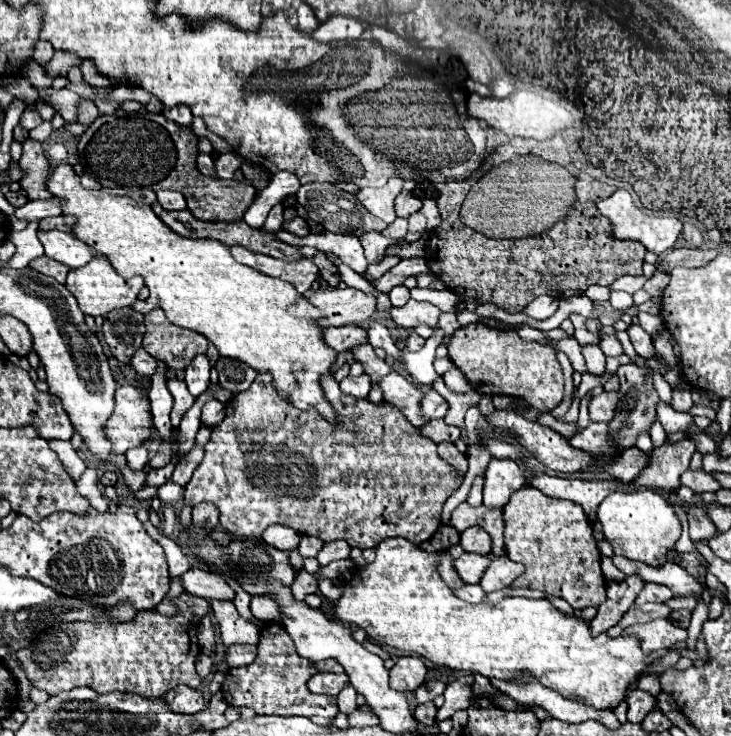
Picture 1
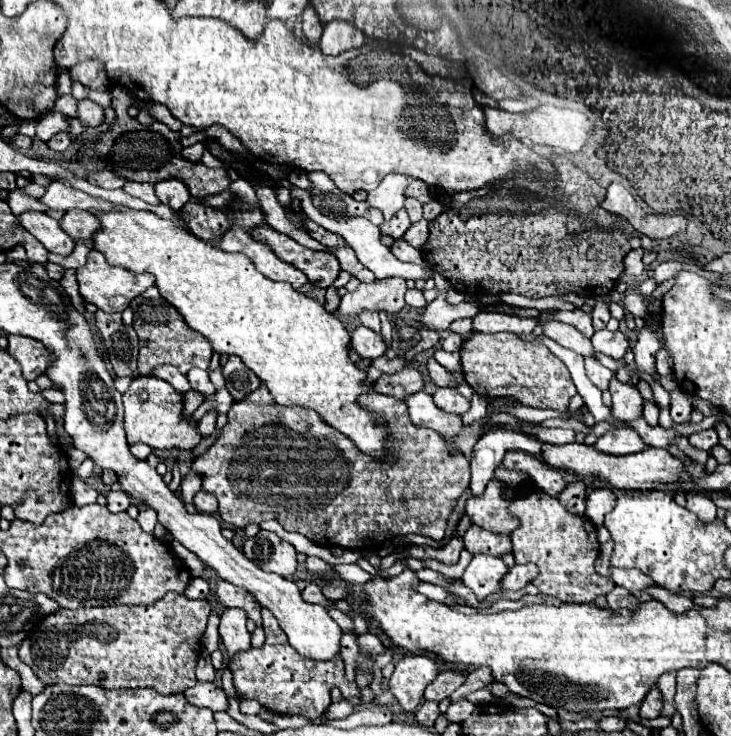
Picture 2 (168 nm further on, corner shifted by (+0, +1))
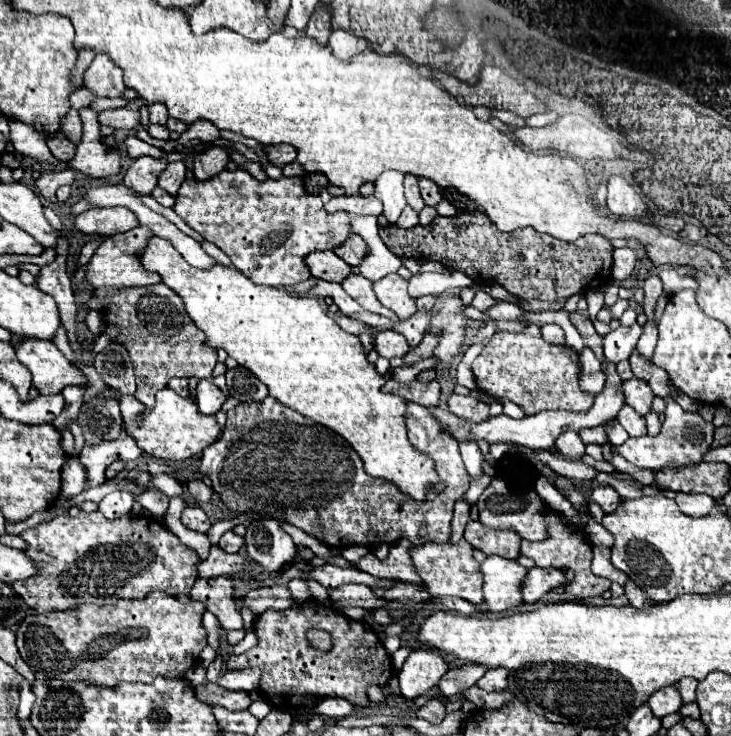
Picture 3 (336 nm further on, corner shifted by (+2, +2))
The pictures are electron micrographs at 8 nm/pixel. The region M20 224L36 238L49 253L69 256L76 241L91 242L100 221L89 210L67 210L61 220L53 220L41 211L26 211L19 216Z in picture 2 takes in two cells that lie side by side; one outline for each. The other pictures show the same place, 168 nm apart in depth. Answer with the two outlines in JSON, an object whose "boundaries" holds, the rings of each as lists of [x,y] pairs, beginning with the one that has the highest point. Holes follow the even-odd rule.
{"boundaries":[[[[73,209],[63,214],[59,225],[74,241],[91,242],[96,231],[101,227],[100,221],[89,210]]],[[[26,211],[19,216],[20,224],[31,237],[36,238],[49,253],[69,256],[76,241],[60,228],[59,221],[53,220],[41,211]]]]}

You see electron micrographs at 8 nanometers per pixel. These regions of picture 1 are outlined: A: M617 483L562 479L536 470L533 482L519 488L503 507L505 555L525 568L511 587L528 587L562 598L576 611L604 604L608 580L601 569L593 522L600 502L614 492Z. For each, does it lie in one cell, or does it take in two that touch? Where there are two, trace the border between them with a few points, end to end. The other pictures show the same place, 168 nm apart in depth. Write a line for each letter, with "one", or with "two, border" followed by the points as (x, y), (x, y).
A: two, border (530, 486), (534, 486), (550, 496), (576, 501), (592, 522)

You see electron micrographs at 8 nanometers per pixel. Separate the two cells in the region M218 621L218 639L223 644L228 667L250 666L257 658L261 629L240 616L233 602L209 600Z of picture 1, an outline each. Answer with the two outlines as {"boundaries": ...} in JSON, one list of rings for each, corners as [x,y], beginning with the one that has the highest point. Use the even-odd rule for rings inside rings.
{"boundaries":[[[[214,599],[209,602],[218,621],[218,639],[224,649],[236,643],[257,646],[261,629],[241,617],[233,602]]],[[[236,643],[226,646],[224,657],[228,667],[236,668],[250,666],[257,658],[257,646]]]]}

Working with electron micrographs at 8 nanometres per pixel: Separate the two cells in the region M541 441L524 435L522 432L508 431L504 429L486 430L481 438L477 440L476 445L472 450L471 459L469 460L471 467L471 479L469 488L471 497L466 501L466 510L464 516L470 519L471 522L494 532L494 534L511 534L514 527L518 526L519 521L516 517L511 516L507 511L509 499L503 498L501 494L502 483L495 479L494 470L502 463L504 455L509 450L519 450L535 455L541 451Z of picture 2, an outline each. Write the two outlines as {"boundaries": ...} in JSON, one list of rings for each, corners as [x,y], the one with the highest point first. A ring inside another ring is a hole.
{"boundaries":[[[[504,429],[486,430],[472,450],[471,479],[469,488],[472,495],[482,495],[490,480],[495,479],[494,470],[502,463],[509,450],[519,450],[535,455],[541,451],[541,441],[522,432]]],[[[490,480],[482,495],[471,495],[468,498],[464,516],[484,530],[509,535],[519,521],[508,513],[510,500],[503,498],[501,490],[501,481]]]]}

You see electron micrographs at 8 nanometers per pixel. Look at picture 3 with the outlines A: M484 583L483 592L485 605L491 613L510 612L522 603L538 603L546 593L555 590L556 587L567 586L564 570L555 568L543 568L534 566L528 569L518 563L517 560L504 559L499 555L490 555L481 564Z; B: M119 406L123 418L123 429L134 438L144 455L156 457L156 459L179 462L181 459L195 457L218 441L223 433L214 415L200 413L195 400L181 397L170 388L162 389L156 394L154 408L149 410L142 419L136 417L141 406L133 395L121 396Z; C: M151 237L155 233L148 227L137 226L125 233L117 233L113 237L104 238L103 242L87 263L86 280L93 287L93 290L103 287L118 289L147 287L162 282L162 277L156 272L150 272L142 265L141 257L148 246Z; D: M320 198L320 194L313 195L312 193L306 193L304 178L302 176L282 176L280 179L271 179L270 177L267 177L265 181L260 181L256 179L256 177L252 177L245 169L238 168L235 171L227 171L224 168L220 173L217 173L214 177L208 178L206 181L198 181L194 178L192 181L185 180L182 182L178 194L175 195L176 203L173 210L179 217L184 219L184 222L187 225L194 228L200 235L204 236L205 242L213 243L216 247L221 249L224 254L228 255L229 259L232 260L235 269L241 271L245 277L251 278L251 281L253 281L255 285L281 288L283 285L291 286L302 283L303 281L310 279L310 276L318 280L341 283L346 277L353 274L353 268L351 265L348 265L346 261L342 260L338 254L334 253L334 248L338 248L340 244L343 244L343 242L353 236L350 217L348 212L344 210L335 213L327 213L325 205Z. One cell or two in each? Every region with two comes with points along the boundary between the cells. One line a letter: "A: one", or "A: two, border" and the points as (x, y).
A: two, border (529, 569), (523, 579), (521, 589), (521, 594), (525, 601)
B: one
C: one
D: two, border (333, 248), (316, 250), (305, 258), (305, 263), (311, 275)

